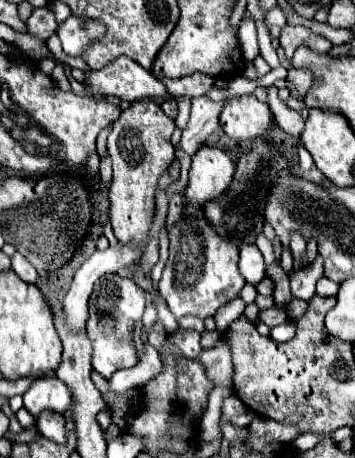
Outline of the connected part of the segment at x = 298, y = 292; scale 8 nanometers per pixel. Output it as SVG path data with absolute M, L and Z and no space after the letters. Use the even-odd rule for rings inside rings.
M317 255L317 259L309 267L289 273L293 297L309 301L315 295L315 283L319 277L323 277L323 257L321 255Z

